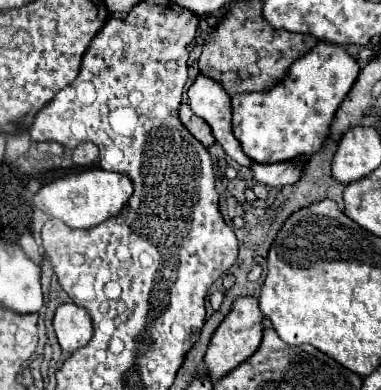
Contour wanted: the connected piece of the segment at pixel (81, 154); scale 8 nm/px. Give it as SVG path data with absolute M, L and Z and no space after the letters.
M82 143L74 149L72 153L72 161L78 167L86 167L86 165L94 165L98 159L98 147L94 143Z

